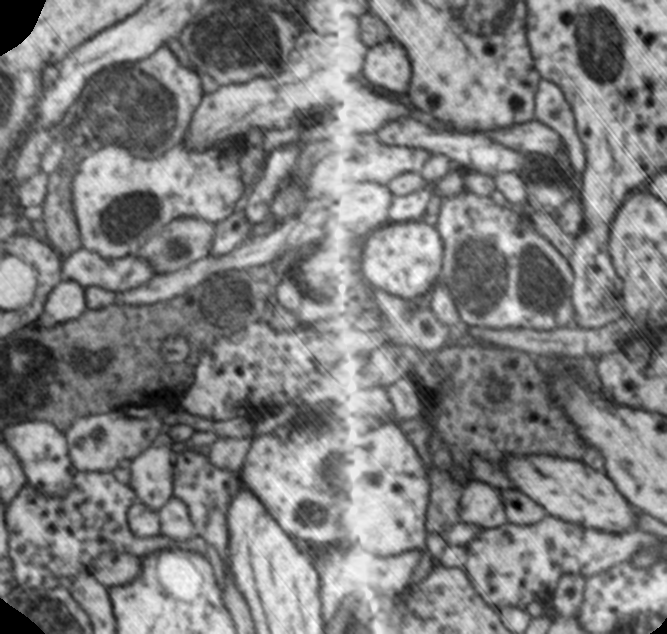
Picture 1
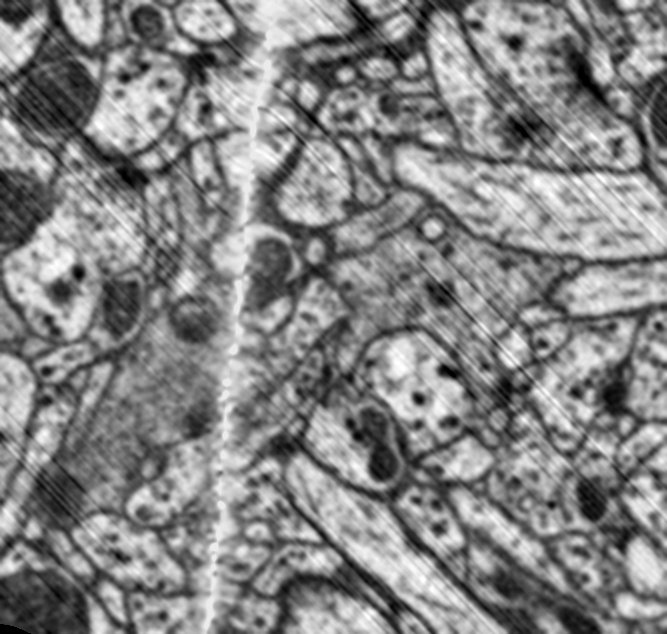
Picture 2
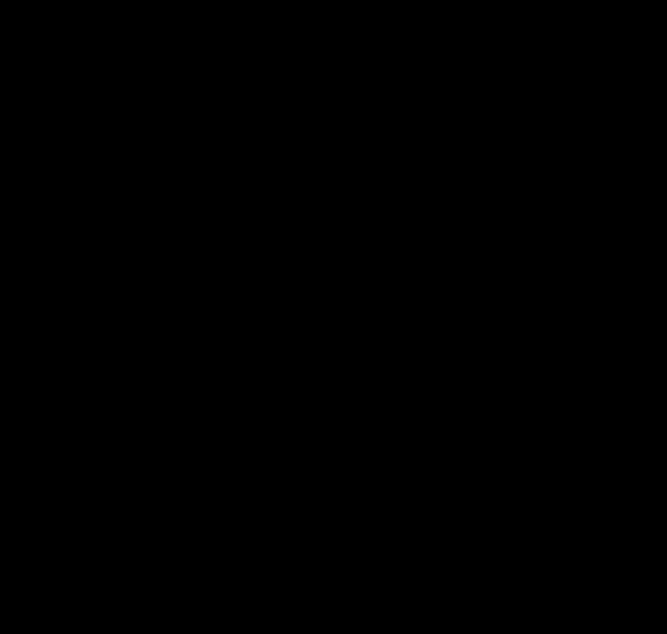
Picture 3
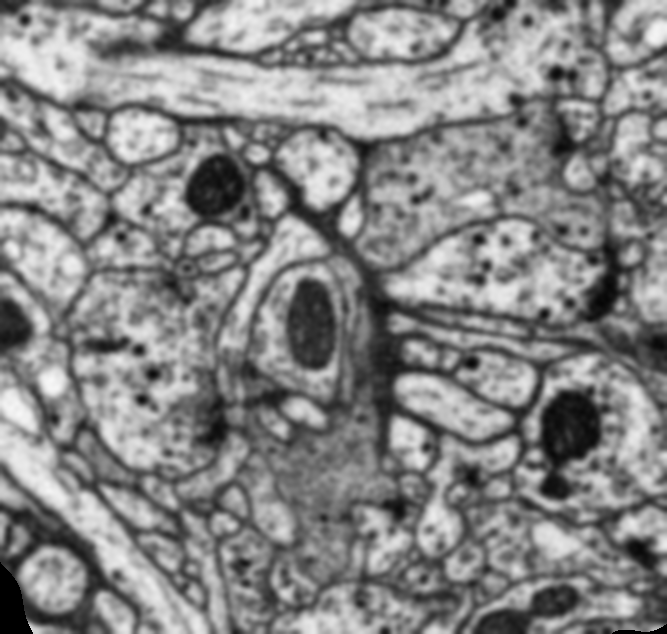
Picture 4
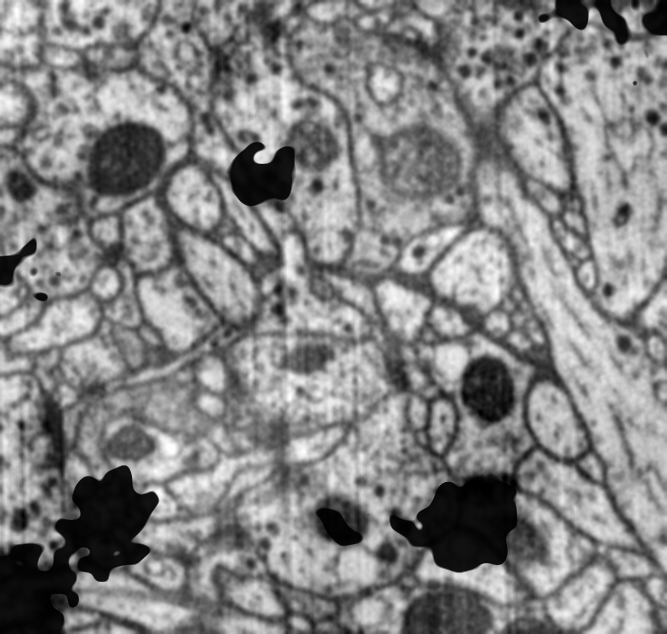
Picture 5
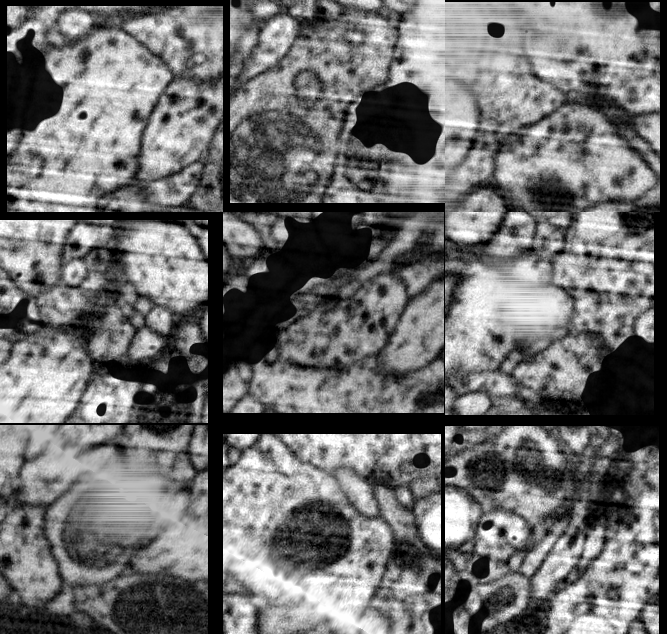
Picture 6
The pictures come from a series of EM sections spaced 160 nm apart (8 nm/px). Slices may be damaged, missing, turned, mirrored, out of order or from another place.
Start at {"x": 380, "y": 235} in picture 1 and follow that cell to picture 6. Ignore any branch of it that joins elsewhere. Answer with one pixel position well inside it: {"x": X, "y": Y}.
{"x": 159, "y": 257}

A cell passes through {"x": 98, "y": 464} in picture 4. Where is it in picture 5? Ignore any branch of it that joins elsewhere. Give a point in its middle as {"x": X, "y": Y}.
{"x": 317, "y": 607}

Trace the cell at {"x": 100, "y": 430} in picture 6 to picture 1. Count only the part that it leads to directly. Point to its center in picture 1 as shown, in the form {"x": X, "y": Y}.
{"x": 386, "y": 67}

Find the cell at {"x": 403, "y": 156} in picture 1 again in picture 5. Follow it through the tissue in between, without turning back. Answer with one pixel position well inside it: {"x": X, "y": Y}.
{"x": 489, "y": 385}

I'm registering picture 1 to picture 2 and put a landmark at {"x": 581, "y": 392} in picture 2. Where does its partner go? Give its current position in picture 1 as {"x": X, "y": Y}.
{"x": 521, "y": 586}

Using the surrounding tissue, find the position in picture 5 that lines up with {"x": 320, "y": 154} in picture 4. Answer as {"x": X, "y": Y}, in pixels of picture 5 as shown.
{"x": 480, "y": 274}

